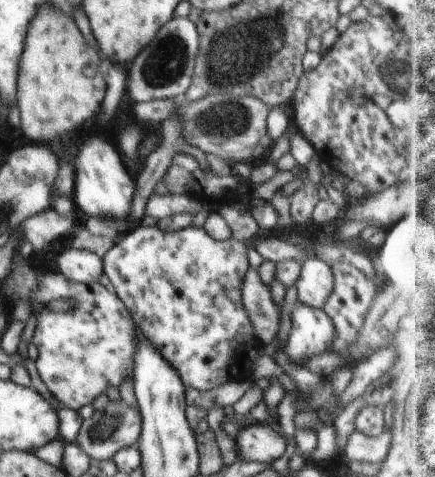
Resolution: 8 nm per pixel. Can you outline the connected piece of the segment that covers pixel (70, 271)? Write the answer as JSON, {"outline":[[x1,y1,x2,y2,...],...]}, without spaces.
{"outline":[[70,248,58,253,54,263,66,279,76,283,91,284,99,281,103,274,103,259,90,250]]}

